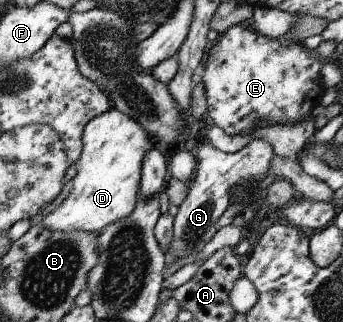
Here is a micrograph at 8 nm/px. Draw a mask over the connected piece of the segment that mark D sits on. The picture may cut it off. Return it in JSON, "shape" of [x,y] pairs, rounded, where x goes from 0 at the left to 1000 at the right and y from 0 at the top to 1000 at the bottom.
{"shape":[[[321,332],[289,360],[271,363],[245,391],[239,444],[242,466],[201,550],[216,559],[210,599],[190,624],[152,634],[108,683],[137,714],[155,720],[239,714],[292,724],[309,702],[373,674],[399,634],[423,481],[455,450],[411,382],[332,332]]]}

